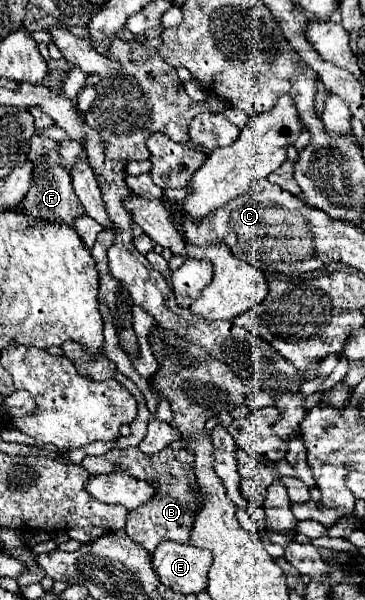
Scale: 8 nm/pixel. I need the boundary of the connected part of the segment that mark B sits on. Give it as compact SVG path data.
M128 448L128 450L110 450L104 456L86 456L82 460L82 466L90 472L91 476L98 474L108 474L112 472L128 472L134 478L142 478L154 484L156 494L150 502L134 508L128 512L126 520L126 534L146 548L150 554L156 550L156 546L162 540L174 540L180 544L186 544L190 540L190 528L194 514L200 506L198 500L198 486L196 486L196 476L192 472L194 464L194 454L186 448L164 448L158 454L142 454L138 448Z

